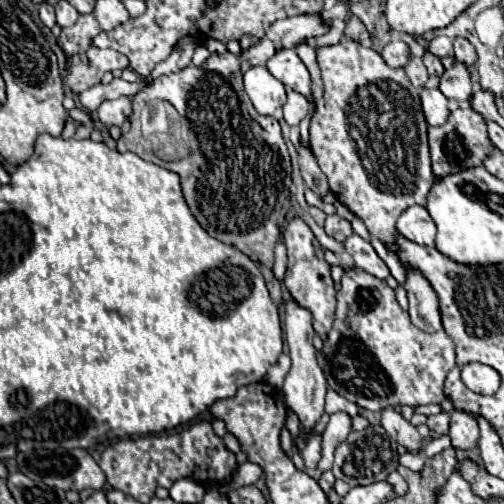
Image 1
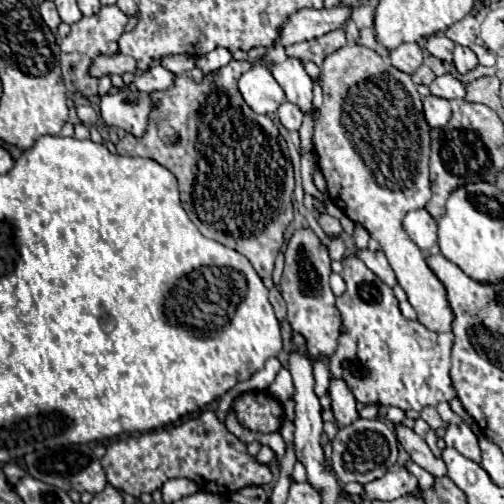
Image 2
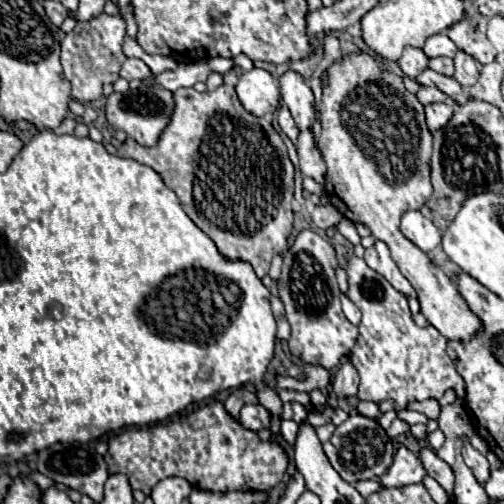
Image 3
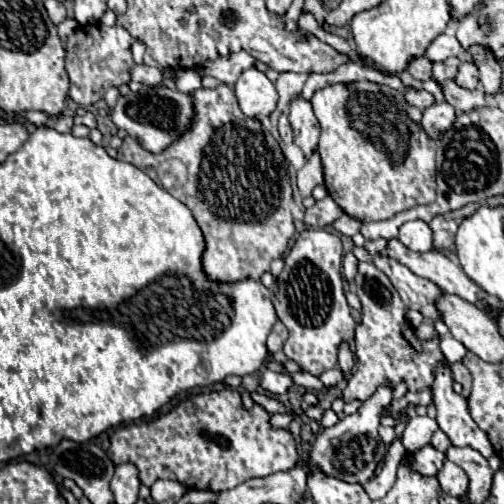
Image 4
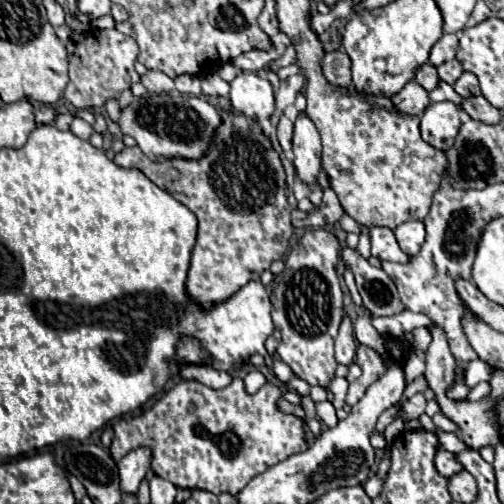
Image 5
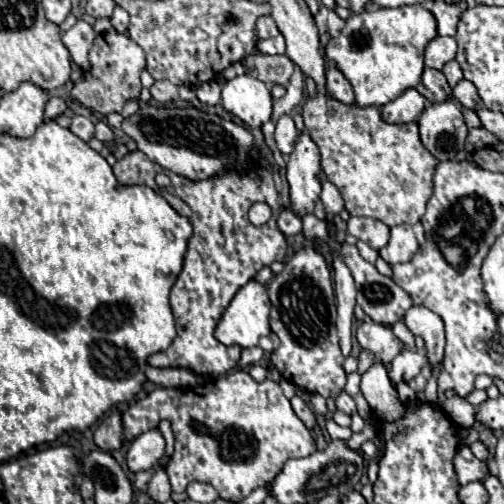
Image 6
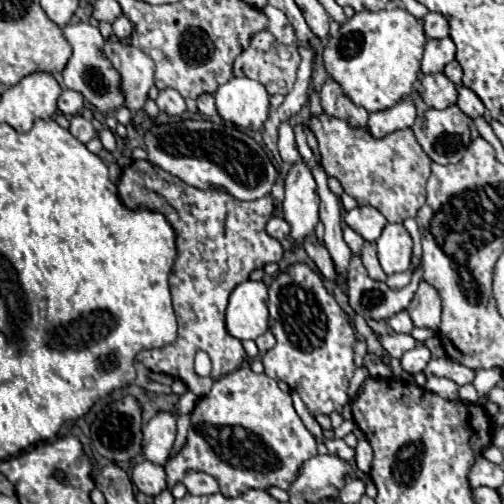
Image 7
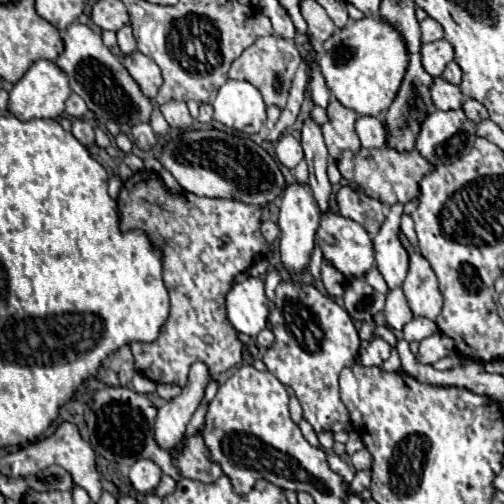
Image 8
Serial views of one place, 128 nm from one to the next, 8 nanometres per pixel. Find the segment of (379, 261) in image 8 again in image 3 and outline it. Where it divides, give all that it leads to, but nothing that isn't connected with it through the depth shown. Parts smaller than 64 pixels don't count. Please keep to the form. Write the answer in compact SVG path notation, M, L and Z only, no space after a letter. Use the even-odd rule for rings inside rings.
M410 210L402 216L400 230L410 242L414 242L424 252L432 252L440 244L440 230L418 210Z

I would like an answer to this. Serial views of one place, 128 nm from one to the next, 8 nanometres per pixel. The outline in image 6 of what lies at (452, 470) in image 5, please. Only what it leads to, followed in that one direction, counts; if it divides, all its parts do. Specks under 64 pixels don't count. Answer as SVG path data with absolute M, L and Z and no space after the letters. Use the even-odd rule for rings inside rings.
M460 446L456 450L456 456L452 460L454 468L456 468L456 474L458 474L458 482L460 484L468 484L468 482L474 482L474 480L484 480L488 470L484 466L482 460L478 460L468 446Z

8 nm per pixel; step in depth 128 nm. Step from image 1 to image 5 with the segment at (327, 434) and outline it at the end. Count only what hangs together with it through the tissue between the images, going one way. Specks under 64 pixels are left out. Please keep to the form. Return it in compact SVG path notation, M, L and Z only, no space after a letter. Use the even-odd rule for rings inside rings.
M346 316L344 322L340 324L340 332L336 336L336 362L350 366L356 358L356 348L358 348L358 340L354 336L354 328L350 318Z

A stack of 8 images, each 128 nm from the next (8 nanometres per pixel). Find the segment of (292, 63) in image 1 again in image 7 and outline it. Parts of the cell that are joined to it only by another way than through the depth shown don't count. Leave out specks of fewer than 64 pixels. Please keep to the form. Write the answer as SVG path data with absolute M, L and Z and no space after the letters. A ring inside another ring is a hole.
M296 160L286 176L286 198L284 198L284 218L292 226L290 238L302 242L314 232L318 224L320 198L316 192L316 182L312 170L304 160Z

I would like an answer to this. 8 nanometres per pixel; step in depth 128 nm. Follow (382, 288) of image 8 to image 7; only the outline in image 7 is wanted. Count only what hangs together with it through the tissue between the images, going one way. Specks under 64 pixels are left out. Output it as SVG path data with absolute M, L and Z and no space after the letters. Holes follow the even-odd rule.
M370 242L364 244L364 252L360 254L362 262L364 262L364 268L368 270L368 274L374 278L374 280L386 280L386 274L384 270L380 268L380 262L378 262L378 256L376 256L376 250Z

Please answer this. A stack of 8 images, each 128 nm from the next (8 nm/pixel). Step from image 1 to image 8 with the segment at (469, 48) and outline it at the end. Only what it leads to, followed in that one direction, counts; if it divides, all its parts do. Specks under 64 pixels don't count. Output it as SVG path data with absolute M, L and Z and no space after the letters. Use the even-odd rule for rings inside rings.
M466 98L464 100L464 106L462 106L462 110L466 112L466 116L472 120L472 122L482 122L484 118L488 118L488 112L486 112L486 108L478 102L478 100L472 100L472 98Z

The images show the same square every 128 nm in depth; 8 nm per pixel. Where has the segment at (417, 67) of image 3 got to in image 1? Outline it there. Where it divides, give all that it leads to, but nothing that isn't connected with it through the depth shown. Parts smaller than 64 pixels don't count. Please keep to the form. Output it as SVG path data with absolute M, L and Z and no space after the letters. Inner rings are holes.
M390 42L384 46L382 50L382 58L388 66L392 68L402 68L408 58L410 58L410 52L408 52L408 46L404 42Z

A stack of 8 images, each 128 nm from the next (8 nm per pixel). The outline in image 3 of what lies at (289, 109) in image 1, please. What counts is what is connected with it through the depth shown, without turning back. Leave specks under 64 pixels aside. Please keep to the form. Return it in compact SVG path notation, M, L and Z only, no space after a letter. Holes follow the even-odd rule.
M284 106L280 108L280 112L278 112L278 123L281 130L292 141L295 148L297 148L296 142L300 131L292 117L292 114L288 112L288 108L284 108Z

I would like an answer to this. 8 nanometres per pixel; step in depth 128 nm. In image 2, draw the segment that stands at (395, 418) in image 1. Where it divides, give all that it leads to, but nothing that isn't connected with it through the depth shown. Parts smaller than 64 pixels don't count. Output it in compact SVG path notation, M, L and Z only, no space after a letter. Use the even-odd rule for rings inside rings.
M394 424L394 432L396 432L396 438L402 444L402 448L410 454L410 458L418 466L428 470L432 476L444 476L446 474L444 462L432 454L432 450L424 442L424 438L420 438L412 428L406 428L404 424Z

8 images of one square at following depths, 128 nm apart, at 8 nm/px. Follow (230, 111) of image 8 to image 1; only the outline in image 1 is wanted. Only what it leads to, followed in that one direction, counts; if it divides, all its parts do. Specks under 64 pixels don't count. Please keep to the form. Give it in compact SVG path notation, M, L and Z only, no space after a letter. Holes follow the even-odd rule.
M252 66L244 74L244 88L260 114L274 114L278 108L284 106L284 84L274 78L266 66Z

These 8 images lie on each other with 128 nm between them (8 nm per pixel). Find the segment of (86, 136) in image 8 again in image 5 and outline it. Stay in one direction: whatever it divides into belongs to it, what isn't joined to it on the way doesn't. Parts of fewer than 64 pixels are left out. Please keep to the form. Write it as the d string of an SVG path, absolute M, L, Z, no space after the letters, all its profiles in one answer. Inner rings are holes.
M74 118L74 122L70 124L70 130L78 136L78 138L82 138L82 140L88 140L90 138L90 134L94 132L92 130L92 126L90 124L86 124L84 120L80 120L80 118Z

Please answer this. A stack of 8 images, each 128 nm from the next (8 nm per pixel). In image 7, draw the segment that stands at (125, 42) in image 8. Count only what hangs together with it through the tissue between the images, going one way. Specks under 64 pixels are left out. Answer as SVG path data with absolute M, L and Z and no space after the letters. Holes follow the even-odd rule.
M122 14L116 18L116 22L112 24L114 28L114 34L120 38L120 40L126 40L130 34L132 34L132 22Z

